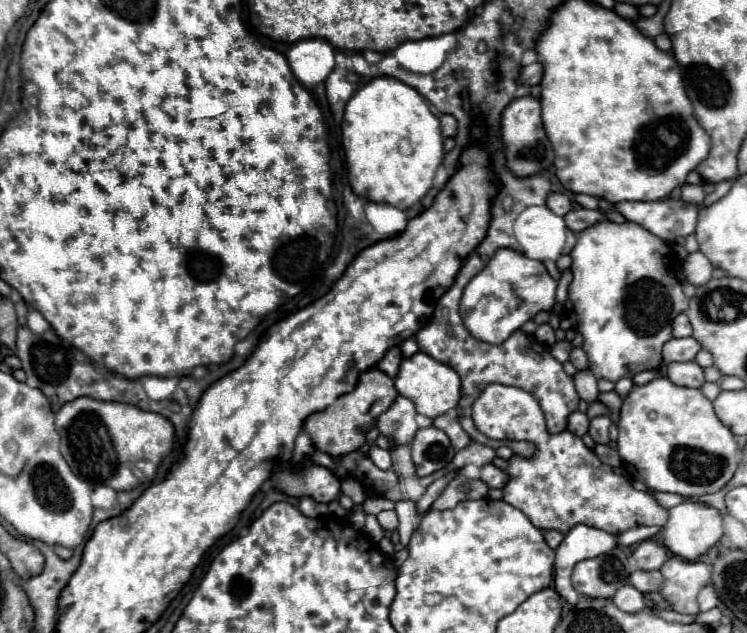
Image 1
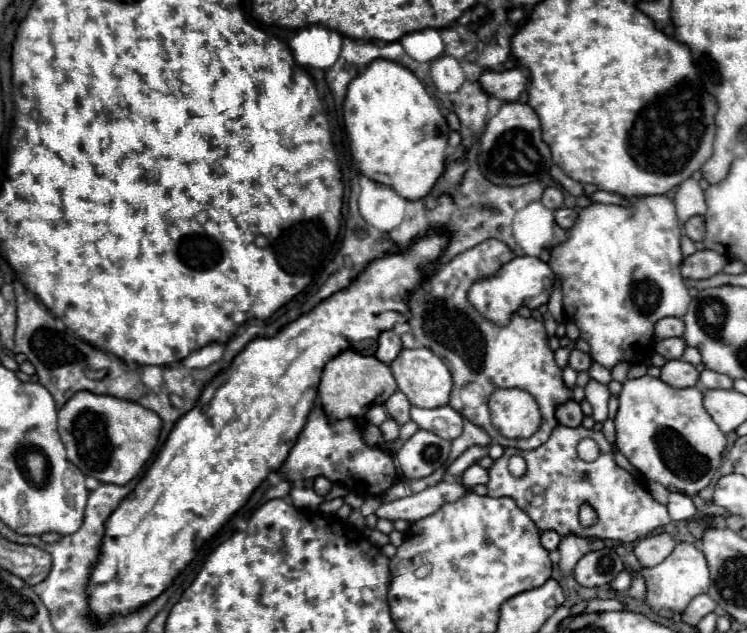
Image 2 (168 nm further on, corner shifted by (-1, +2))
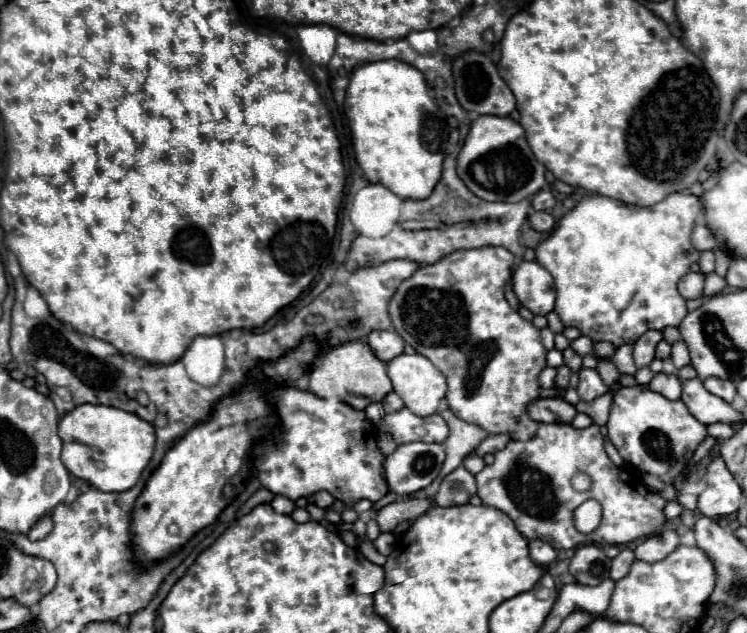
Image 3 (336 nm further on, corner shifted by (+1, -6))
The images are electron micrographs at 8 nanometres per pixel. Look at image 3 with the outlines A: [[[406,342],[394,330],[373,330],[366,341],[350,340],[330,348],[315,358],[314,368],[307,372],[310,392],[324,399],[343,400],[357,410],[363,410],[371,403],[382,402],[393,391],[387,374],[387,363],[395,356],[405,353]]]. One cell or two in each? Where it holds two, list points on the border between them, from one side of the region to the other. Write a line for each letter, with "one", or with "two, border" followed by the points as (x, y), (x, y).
A: two, border (365, 342), (374, 353), (386, 363)

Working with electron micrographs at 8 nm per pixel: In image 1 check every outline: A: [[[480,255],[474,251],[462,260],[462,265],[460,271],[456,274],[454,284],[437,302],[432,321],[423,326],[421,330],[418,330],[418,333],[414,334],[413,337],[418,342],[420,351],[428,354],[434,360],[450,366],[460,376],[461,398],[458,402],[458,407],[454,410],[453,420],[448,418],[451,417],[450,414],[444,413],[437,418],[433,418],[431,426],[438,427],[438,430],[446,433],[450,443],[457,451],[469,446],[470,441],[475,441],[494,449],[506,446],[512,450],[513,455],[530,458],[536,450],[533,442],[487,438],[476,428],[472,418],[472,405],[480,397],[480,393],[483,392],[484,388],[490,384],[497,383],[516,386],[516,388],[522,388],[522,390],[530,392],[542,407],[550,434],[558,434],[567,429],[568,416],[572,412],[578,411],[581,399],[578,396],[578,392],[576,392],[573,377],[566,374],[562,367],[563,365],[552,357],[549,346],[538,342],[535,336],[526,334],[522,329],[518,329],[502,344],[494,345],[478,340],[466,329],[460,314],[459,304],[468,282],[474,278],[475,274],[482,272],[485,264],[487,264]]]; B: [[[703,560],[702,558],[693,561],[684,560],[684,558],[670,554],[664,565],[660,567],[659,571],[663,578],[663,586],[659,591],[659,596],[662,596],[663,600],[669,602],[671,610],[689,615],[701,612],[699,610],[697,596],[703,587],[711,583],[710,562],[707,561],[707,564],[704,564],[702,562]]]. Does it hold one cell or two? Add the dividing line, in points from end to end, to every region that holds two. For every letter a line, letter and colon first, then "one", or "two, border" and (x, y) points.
A: two, border (454, 415), (458, 418), (459, 424), (471, 440)
B: one

